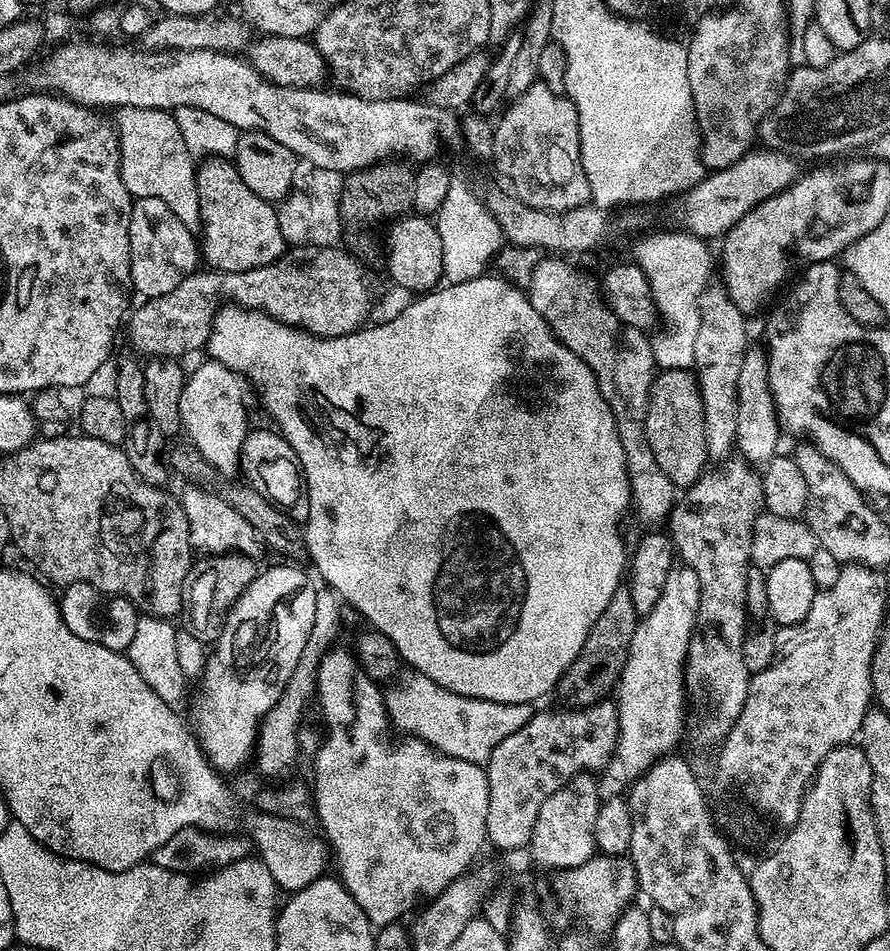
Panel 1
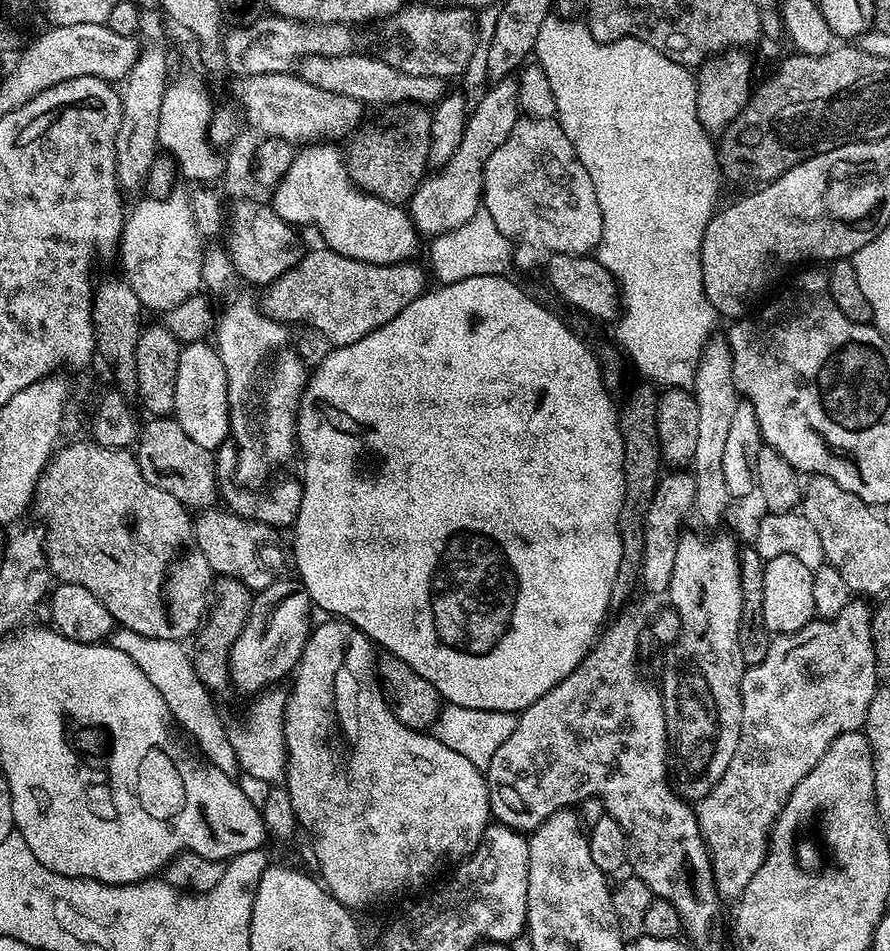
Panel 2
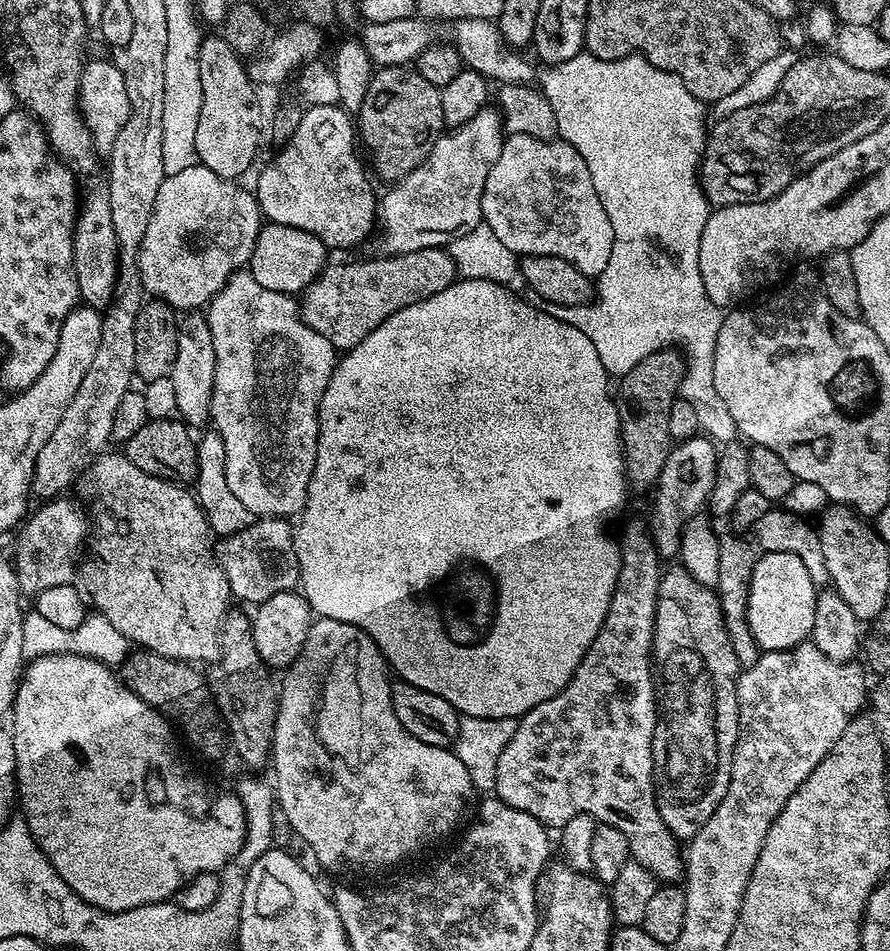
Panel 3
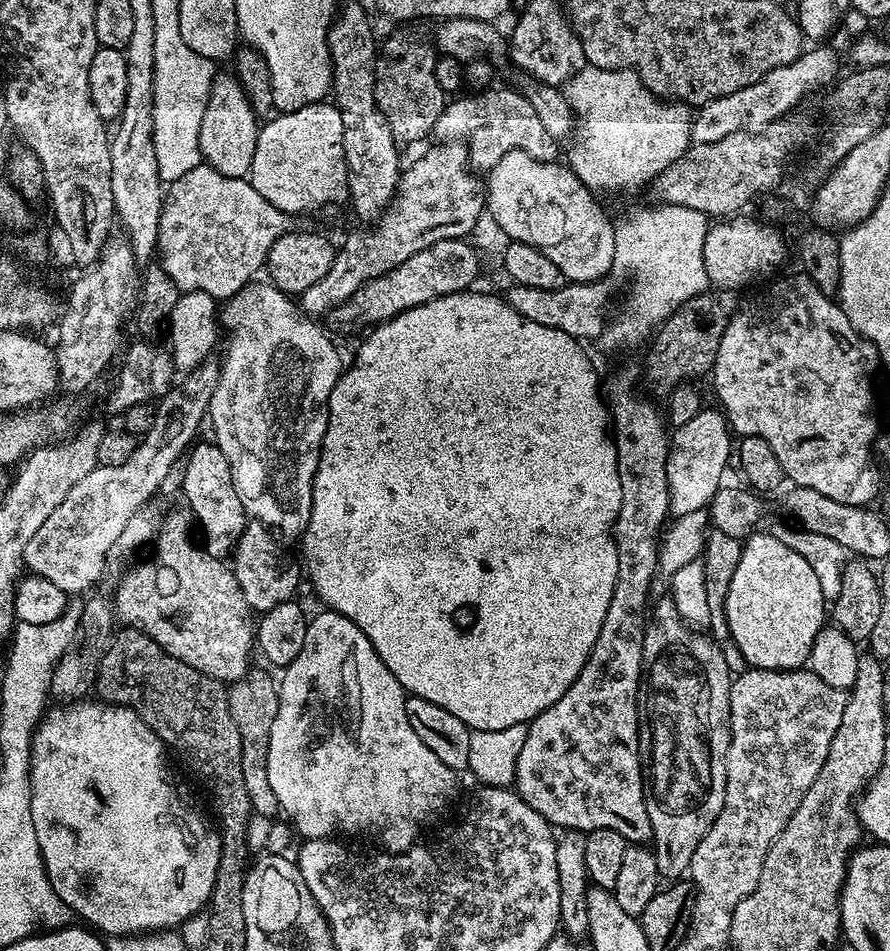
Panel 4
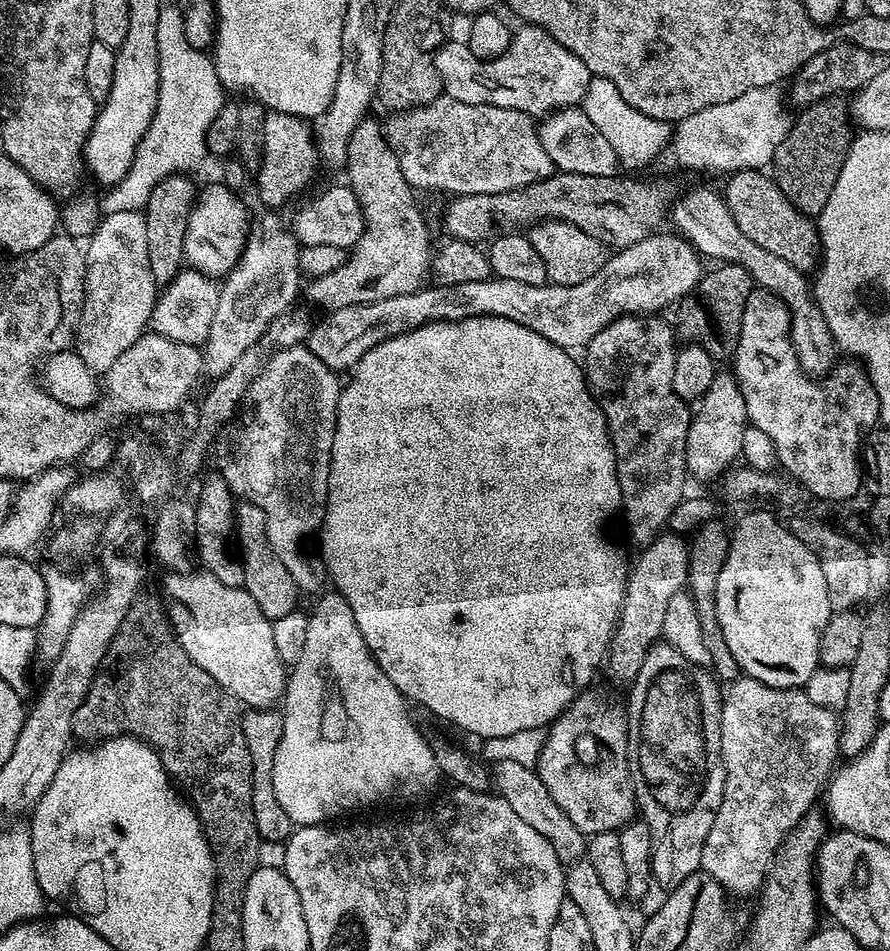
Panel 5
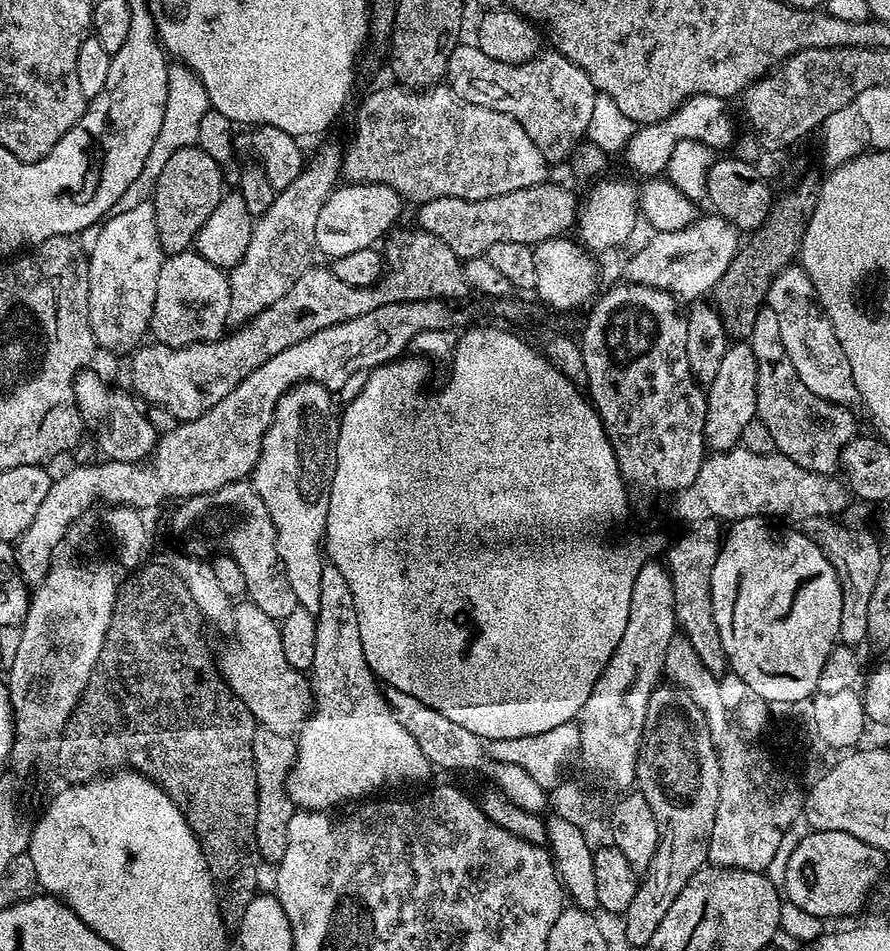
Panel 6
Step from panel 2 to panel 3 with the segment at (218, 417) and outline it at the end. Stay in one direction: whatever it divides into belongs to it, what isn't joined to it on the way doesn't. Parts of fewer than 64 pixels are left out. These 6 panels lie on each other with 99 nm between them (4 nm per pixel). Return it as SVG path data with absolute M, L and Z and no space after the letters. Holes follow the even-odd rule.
M192 310L179 321L177 330L177 357L170 377L172 396L176 399L179 419L188 426L209 423L212 414L212 391L214 390L214 338L210 338L207 315Z

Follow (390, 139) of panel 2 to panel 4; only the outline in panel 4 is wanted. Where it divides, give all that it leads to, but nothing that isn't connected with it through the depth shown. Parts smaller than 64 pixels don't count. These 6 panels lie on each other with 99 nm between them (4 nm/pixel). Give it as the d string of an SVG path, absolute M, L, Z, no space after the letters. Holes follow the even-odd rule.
M396 32L388 41L381 43L376 58L376 105L388 123L392 136L401 145L416 144L419 140L431 137L436 128L438 118L446 103L446 94L442 86L438 86L436 62L438 52L431 43L428 44L420 36L412 32Z

